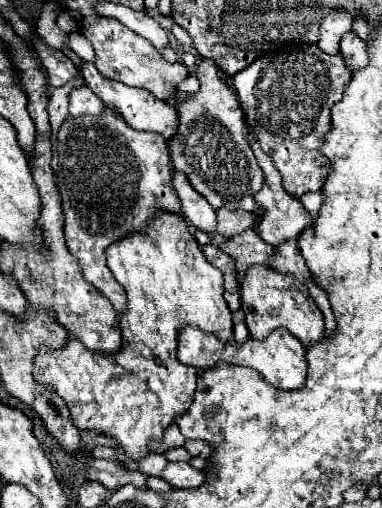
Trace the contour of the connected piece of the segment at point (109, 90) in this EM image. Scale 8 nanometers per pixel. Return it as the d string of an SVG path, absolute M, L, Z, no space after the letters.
M82 63L80 69L82 69L82 75L84 75L84 79L86 79L86 85L88 85L104 103L116 107L116 111L128 121L128 125L132 125L132 127L138 129L138 131L156 131L156 133L164 135L166 141L172 139L172 135L176 133L176 129L178 129L178 125L180 125L180 119L178 119L178 113L176 113L176 107L174 107L174 105L152 97L152 93L148 93L148 91L144 91L144 89L128 87L128 85L124 85L124 83L116 83L116 81L110 81L110 79L106 79L106 77L102 77L92 63Z

